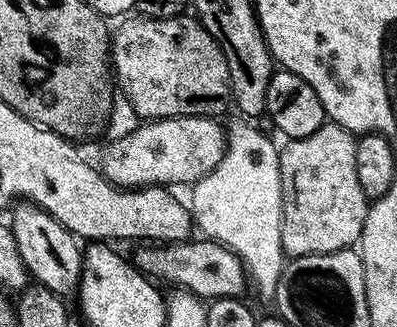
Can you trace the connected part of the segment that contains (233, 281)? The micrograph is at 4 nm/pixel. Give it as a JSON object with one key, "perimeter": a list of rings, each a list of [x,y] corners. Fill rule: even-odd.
{"perimeter":[[[198,238],[174,243],[148,242],[139,246],[142,247],[132,255],[132,260],[141,273],[157,281],[164,280],[170,282],[169,285],[189,290],[202,299],[241,297],[245,288],[248,288],[244,262],[220,242]]]}

